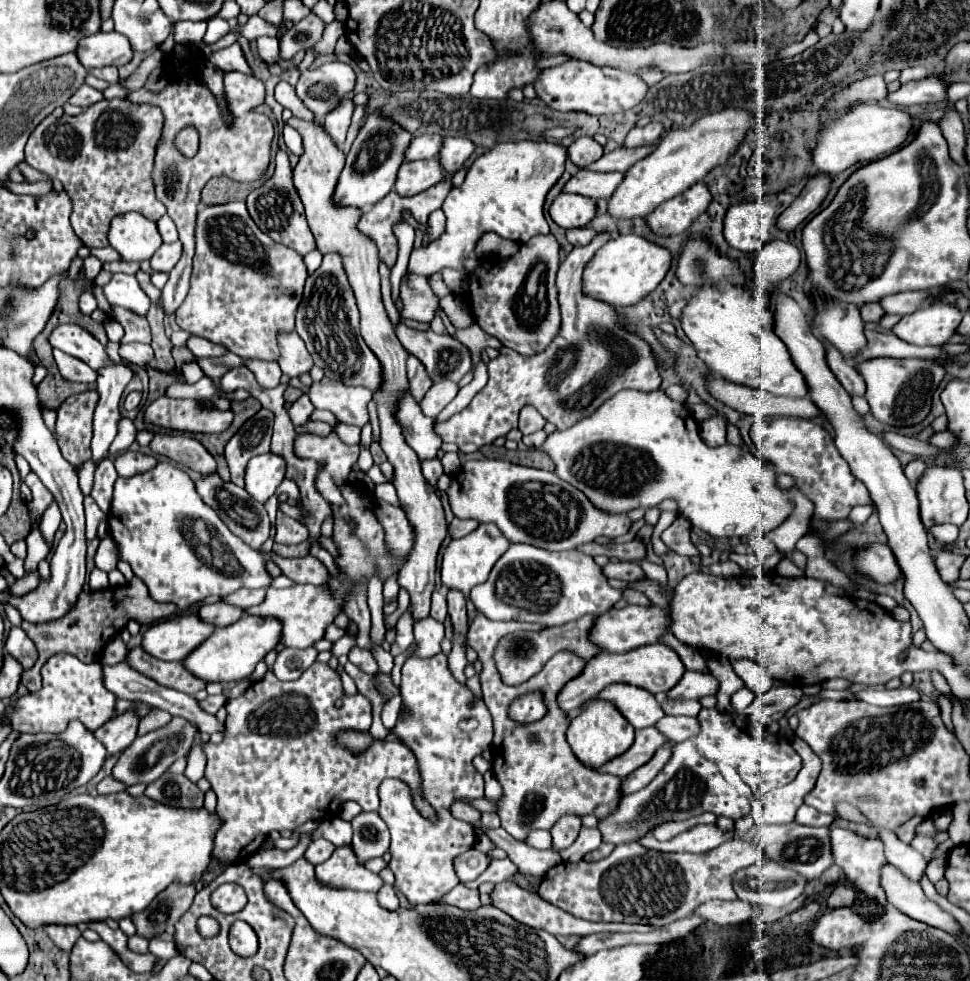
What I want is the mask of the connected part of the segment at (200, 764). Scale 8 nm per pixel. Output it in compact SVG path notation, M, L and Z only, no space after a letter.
M195 745L195 747L191 749L191 753L189 753L189 757L187 757L187 767L185 767L185 773L183 773L183 775L185 775L189 781L197 783L197 781L203 777L205 763L207 763L207 759L205 759L205 755L203 755L203 751L201 751L201 745Z

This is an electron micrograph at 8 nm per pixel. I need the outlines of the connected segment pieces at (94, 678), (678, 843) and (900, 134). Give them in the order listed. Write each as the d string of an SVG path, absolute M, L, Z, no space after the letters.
M57 653L41 669L41 679L41 691L25 693L10 700L8 706L14 710L11 716L14 730L22 733L61 733L71 719L79 719L89 731L95 731L109 721L117 697L103 687L99 663L87 665L69 653Z
M697 825L691 827L689 831L683 831L683 835L677 835L669 841L657 841L651 833L637 839L639 845L657 849L657 851L687 851L687 853L705 853L715 849L717 845L729 841L735 837L733 831L723 831L717 825Z
M857 103L857 107L851 107L845 111L845 115L839 115L825 125L819 143L811 153L811 161L817 171L825 171L829 175L841 173L855 163L865 165L883 155L889 155L891 151L897 151L907 139L909 131L911 119L905 111L895 107L881 107L877 103Z

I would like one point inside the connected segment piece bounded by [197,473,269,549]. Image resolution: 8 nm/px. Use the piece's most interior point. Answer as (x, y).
(248, 520)

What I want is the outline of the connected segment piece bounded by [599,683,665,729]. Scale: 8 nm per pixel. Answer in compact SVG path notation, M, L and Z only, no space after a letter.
M613 683L605 687L599 697L613 701L635 729L651 727L665 715L653 693L641 687L633 687L629 683Z

